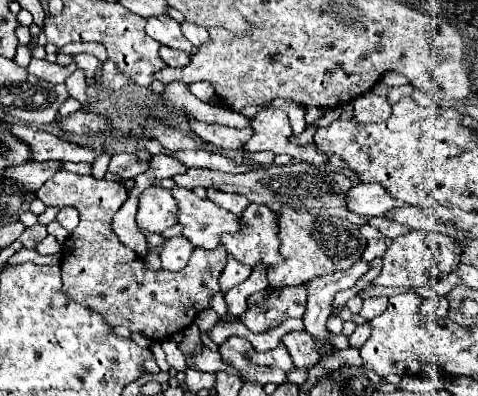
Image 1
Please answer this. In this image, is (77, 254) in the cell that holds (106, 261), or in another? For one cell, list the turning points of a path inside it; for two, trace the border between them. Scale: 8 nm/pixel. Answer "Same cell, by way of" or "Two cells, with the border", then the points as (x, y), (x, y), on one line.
Same cell, by way of (91, 251)

